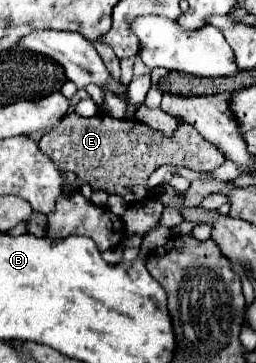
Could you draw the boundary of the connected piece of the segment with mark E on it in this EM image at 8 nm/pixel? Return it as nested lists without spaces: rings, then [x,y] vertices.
[[[71,113],[63,117],[55,129],[47,131],[41,137],[39,147],[61,169],[63,177],[67,173],[75,173],[75,181],[63,187],[65,195],[79,191],[87,183],[93,189],[123,197],[127,205],[133,205],[151,197],[145,189],[147,179],[163,163],[189,167],[193,171],[204,174],[220,167],[225,161],[223,153],[203,139],[189,123],[177,127],[175,135],[167,139],[147,124],[131,121],[131,119],[115,119],[107,113],[105,115],[99,113],[89,119],[77,113]]]

